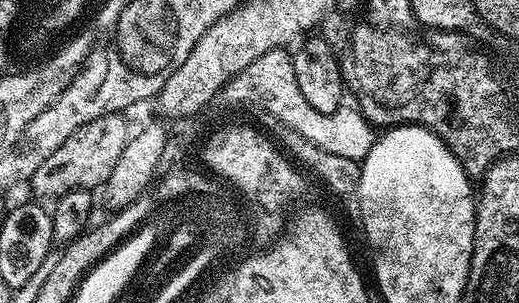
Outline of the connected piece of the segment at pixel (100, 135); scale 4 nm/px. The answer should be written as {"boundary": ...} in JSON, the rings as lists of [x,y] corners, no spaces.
{"boundary":[[[106,112],[103,116],[80,126],[64,142],[64,146],[60,146],[56,154],[50,155],[44,166],[40,166],[40,170],[36,170],[36,174],[30,177],[29,187],[34,187],[38,196],[57,198],[76,188],[94,190],[97,184],[98,187],[105,185],[112,170],[116,170],[116,162],[120,162],[120,154],[128,139],[124,117],[125,115],[117,112]]]}

